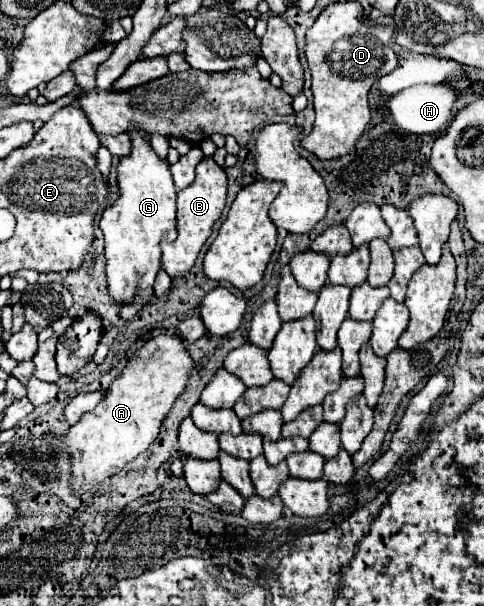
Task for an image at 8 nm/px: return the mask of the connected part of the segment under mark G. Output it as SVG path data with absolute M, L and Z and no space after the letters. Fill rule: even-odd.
M137 128L129 130L131 136L131 154L119 160L117 166L117 186L119 186L119 198L115 204L103 210L99 228L103 230L105 236L105 256L107 256L107 282L109 282L109 294L117 302L129 302L133 296L135 298L147 298L153 292L153 282L155 276L161 268L161 238L175 240L177 230L175 230L175 186L169 170L169 162L161 158L149 144L149 136Z

